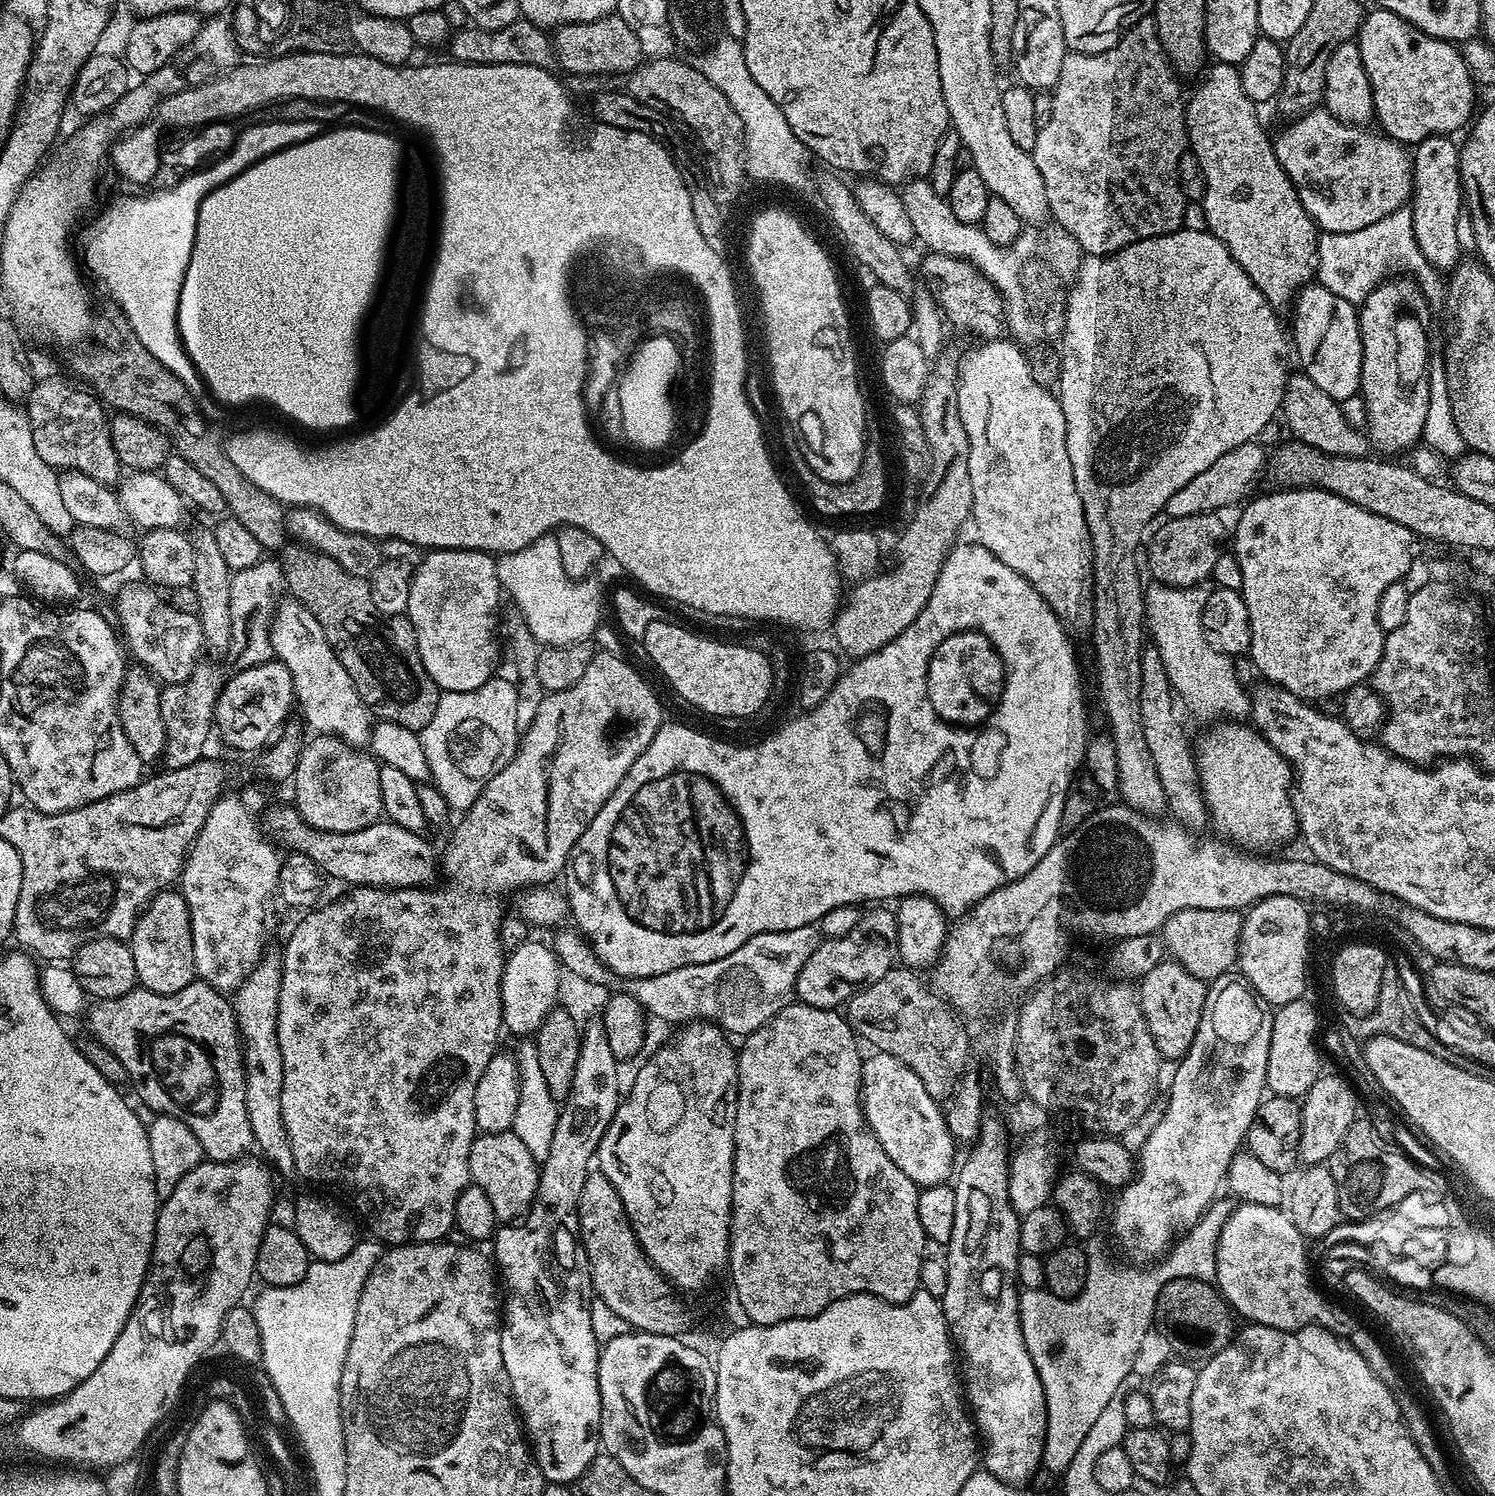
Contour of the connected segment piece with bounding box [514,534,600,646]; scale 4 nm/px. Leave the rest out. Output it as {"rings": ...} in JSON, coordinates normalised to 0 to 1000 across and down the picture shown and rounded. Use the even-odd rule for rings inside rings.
{"rings":[[[367,357],[363,359],[363,382],[360,388],[356,388],[355,394],[345,394],[348,396],[348,402],[344,404],[344,408],[348,409],[350,419],[355,421],[359,431],[366,432],[368,430],[383,430],[387,428],[395,428],[399,419],[401,417],[401,393],[398,390],[398,387],[391,386],[382,388],[376,381],[376,373],[373,373],[373,362],[371,358]]]}

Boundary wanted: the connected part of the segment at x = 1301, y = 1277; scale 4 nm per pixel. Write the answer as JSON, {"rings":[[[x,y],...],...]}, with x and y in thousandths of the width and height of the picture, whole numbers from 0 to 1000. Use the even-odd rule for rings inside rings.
{"rings":[[[833,803],[828,806],[822,814],[818,815],[813,834],[813,858],[824,876],[837,884],[861,890],[881,886],[901,896],[911,905],[922,923],[933,932],[936,947],[946,967],[951,970],[951,975],[954,975],[961,987],[967,989],[969,984],[967,975],[962,967],[953,943],[948,940],[944,932],[939,930],[940,924],[922,896],[908,882],[891,873],[880,862],[875,848],[874,828],[864,812],[857,807],[844,806],[843,804]]]}

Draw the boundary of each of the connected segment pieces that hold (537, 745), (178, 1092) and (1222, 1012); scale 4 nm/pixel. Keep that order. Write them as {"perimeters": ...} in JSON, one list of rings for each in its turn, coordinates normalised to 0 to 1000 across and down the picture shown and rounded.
{"perimeters":[[[[399,435],[397,438],[395,445],[392,445],[392,449],[390,449],[389,453],[387,453],[387,456],[384,456],[384,459],[381,459],[379,461],[367,463],[365,465],[363,472],[360,472],[360,477],[357,477],[357,483],[355,483],[355,485],[347,493],[345,504],[342,506],[342,509],[338,512],[336,512],[336,515],[333,515],[333,517],[330,517],[330,520],[328,520],[325,523],[322,531],[320,531],[318,536],[308,545],[310,546],[306,549],[305,554],[303,555],[302,559],[300,560],[297,570],[296,567],[296,586],[296,588],[297,586],[300,588],[297,592],[295,590],[294,592],[287,592],[286,594],[247,594],[245,592],[238,592],[233,596],[235,597],[231,602],[225,602],[223,604],[217,603],[208,608],[204,609],[201,612],[203,613],[199,616],[198,621],[193,624],[193,629],[191,630],[190,634],[189,633],[189,641],[187,643],[189,656],[186,662],[186,689],[185,689],[185,693],[186,694],[186,699],[189,699],[189,750],[191,753],[191,761],[194,761],[194,769],[197,771],[197,785],[199,787],[201,786],[203,789],[209,789],[211,791],[217,791],[218,793],[223,794],[223,795],[219,795],[223,797],[228,797],[231,799],[229,801],[235,805],[237,810],[237,807],[238,807],[239,811],[237,810],[237,812],[241,816],[243,815],[246,818],[247,822],[249,824],[247,824],[252,830],[256,830],[260,833],[264,833],[266,832],[288,832],[296,830],[299,827],[297,826],[300,823],[301,824],[303,823],[305,817],[304,814],[304,806],[306,802],[306,798],[309,798],[309,795],[314,790],[313,785],[314,766],[320,759],[318,748],[317,747],[317,729],[320,729],[320,721],[322,721],[322,718],[325,715],[325,710],[332,703],[332,695],[334,694],[334,690],[336,691],[336,685],[337,684],[336,672],[334,669],[334,654],[336,651],[338,634],[334,631],[334,616],[338,612],[338,608],[334,605],[334,602],[332,599],[337,599],[339,596],[345,598],[348,595],[353,595],[357,592],[366,592],[367,590],[371,589],[369,588],[374,583],[375,585],[378,582],[387,560],[389,560],[392,552],[395,552],[397,544],[400,544],[400,541],[403,541],[403,539],[407,535],[408,531],[411,531],[411,528],[413,528],[413,523],[416,523],[416,520],[419,520],[421,512],[424,512],[424,509],[427,509],[429,501],[432,501],[432,499],[435,499],[435,496],[437,496],[437,491],[440,491],[440,488],[442,484],[445,483],[445,481],[445,479],[444,479],[443,475],[441,474],[441,468],[439,466],[438,461],[416,439],[411,439],[409,436]]],[[[132,654],[124,662],[119,662],[119,664],[109,666],[92,659],[82,667],[68,668],[62,672],[58,676],[61,695],[71,699],[71,702],[84,713],[86,723],[89,725],[91,724],[91,733],[98,740],[102,741],[102,744],[124,750],[124,753],[130,755],[130,761],[135,763],[139,775],[159,775],[169,769],[167,747],[165,743],[162,696],[155,669],[151,664]]],[[[819,651],[815,652],[814,655],[810,656],[808,658],[808,664],[807,664],[807,670],[805,670],[805,674],[804,675],[804,683],[801,683],[801,691],[799,691],[799,697],[796,699],[796,702],[795,704],[786,712],[787,717],[784,719],[784,725],[781,727],[781,739],[779,741],[779,747],[777,747],[776,749],[774,750],[773,752],[771,753],[771,755],[768,757],[768,760],[765,762],[765,765],[763,766],[763,770],[761,769],[761,785],[759,788],[755,789],[754,792],[749,794],[748,796],[746,797],[746,799],[746,805],[743,805],[742,807],[742,813],[744,810],[744,824],[745,826],[749,828],[749,834],[753,837],[753,839],[757,840],[758,846],[760,846],[765,846],[769,844],[773,844],[777,842],[783,835],[784,832],[787,831],[787,828],[792,826],[792,824],[795,824],[799,818],[801,818],[802,816],[805,814],[805,811],[809,809],[811,807],[811,801],[813,801],[813,799],[816,797],[816,793],[818,795],[819,793],[820,789],[821,788],[821,780],[823,779],[823,777],[827,773],[827,770],[830,769],[831,765],[834,763],[835,756],[836,755],[836,750],[839,750],[839,745],[841,742],[841,739],[843,739],[843,736],[846,735],[847,728],[848,727],[848,721],[847,721],[847,713],[848,712],[848,708],[849,707],[849,691],[851,691],[851,680],[852,678],[852,672],[847,670],[844,666],[841,664],[841,662],[839,662],[839,659],[835,656],[834,654],[830,652],[829,651]]]]}

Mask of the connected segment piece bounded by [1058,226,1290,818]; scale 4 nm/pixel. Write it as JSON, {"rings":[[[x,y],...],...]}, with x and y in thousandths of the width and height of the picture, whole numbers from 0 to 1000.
{"rings":[[[790,152],[788,155],[779,158],[773,158],[769,160],[762,160],[751,167],[744,168],[743,171],[728,171],[723,173],[722,180],[717,193],[714,195],[713,205],[713,215],[710,231],[712,233],[708,236],[709,251],[708,252],[708,267],[710,271],[710,277],[713,279],[713,303],[716,303],[716,311],[718,314],[718,325],[721,325],[721,333],[724,333],[724,341],[726,344],[726,352],[730,360],[730,392],[733,397],[732,416],[729,420],[730,433],[733,435],[733,455],[736,457],[736,471],[738,473],[738,479],[744,486],[742,494],[746,500],[746,521],[748,532],[751,537],[759,541],[765,543],[771,547],[777,545],[781,539],[781,534],[777,528],[777,523],[775,520],[775,515],[771,509],[769,501],[767,499],[765,486],[764,485],[764,437],[767,430],[767,415],[765,414],[766,391],[763,391],[763,380],[760,378],[760,368],[763,368],[763,358],[769,355],[768,350],[778,343],[780,336],[793,322],[797,322],[804,314],[807,314],[817,306],[825,298],[838,296],[840,291],[851,280],[854,280],[857,275],[858,264],[860,263],[862,246],[862,235],[863,238],[863,227],[860,219],[856,217],[854,212],[854,207],[846,199],[844,194],[839,191],[839,189],[828,178],[828,175],[820,167],[820,164],[807,154],[802,155],[800,152]]]}

